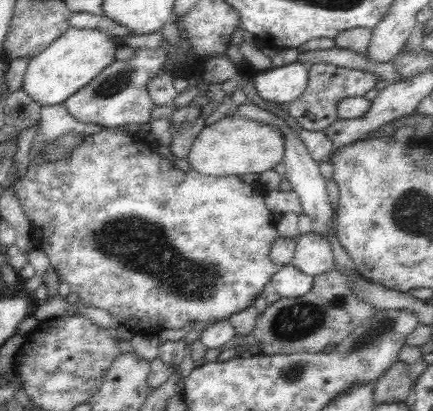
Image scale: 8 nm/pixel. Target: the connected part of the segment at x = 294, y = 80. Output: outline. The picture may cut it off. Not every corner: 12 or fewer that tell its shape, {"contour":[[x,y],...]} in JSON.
{"contour":[[296,60],[255,73],[259,97],[289,104],[303,95],[309,66]]}

